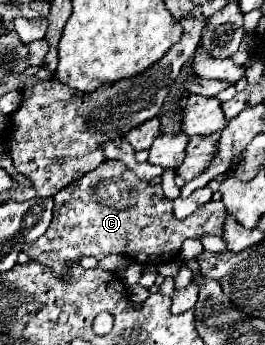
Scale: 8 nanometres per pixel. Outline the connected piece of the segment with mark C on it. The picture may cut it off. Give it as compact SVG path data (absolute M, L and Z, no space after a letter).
M106 160L98 170L84 174L80 180L62 188L54 196L52 222L48 230L36 242L24 244L22 250L30 256L30 260L46 264L58 276L64 274L66 262L78 262L82 256L94 256L100 260L108 254L122 254L122 256L130 256L134 262L144 266L162 266L176 258L186 238L200 238L204 234L220 236L224 214L226 208L222 202L208 202L206 206L194 210L194 214L190 214L188 218L176 220L172 214L172 200L164 198L162 186L150 186L146 180L140 180L120 160Z

